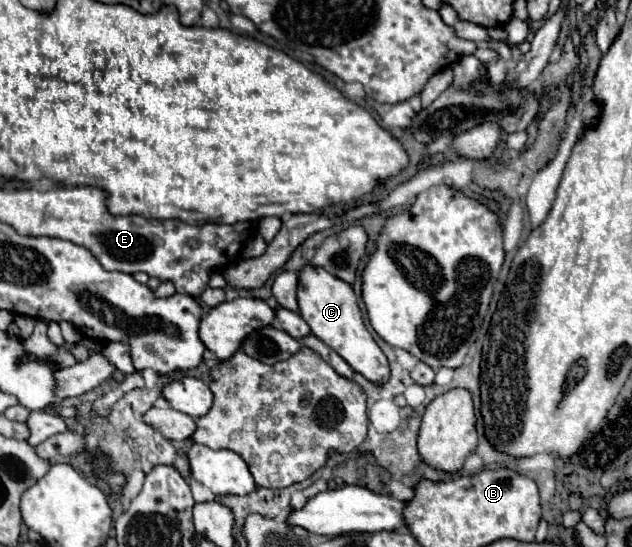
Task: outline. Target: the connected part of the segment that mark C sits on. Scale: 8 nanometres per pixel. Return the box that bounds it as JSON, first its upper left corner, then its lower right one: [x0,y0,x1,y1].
[298,264,390,382]

